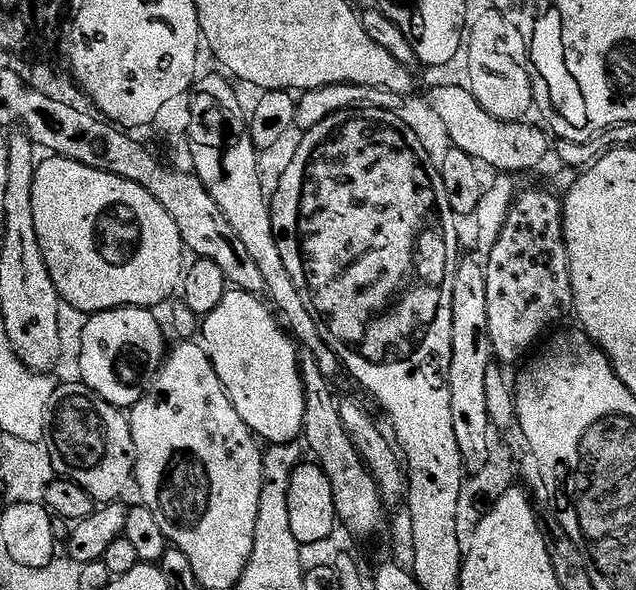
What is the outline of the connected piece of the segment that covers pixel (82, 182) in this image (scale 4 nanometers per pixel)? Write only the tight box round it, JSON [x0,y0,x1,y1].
[33,158,186,316]

